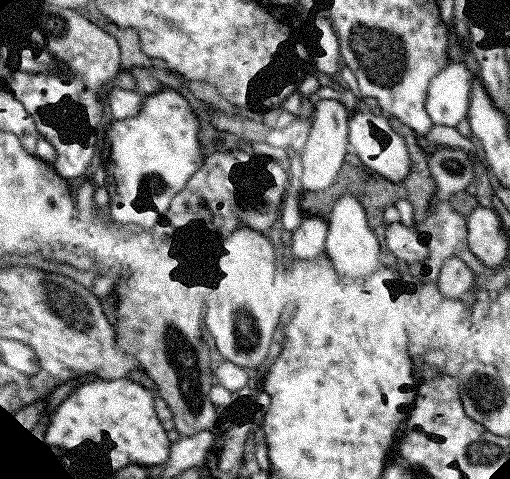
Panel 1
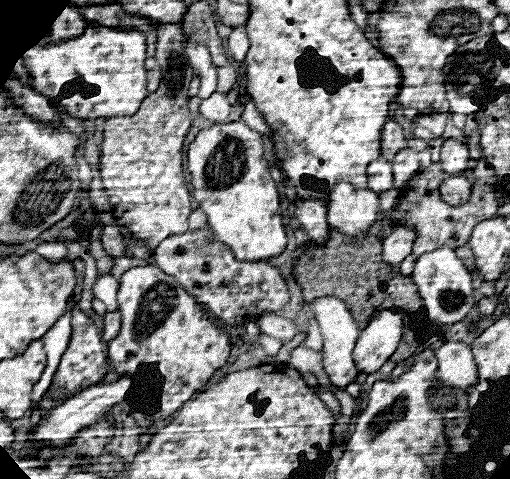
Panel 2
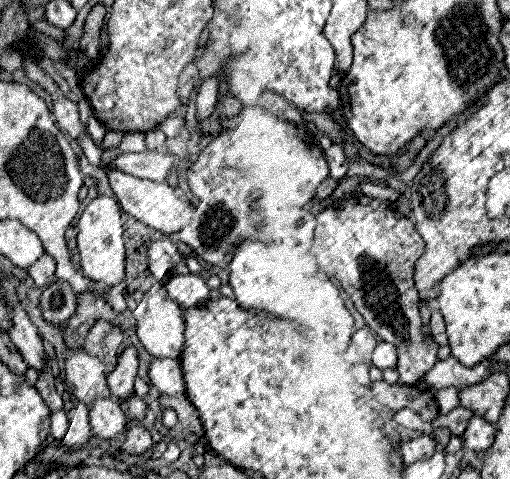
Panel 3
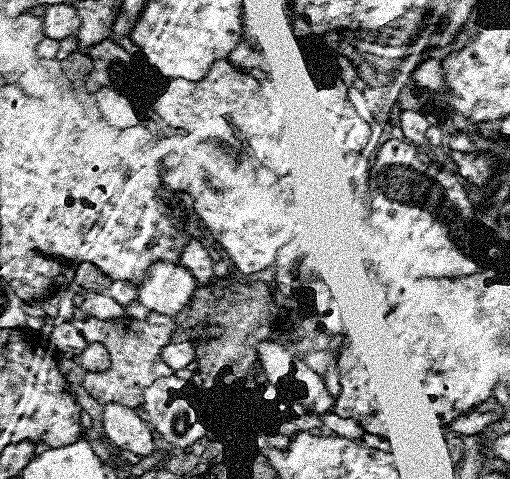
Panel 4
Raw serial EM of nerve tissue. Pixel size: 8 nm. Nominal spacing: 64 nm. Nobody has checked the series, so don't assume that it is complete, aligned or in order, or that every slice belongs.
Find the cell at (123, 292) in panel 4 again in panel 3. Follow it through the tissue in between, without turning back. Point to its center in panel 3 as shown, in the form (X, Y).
(165, 374)

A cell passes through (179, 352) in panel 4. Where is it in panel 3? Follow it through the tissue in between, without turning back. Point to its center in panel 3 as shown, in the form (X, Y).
(120, 384)

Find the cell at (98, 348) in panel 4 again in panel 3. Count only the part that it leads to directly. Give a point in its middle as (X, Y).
(106, 418)

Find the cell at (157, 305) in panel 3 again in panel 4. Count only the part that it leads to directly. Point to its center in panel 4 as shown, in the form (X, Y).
(168, 289)

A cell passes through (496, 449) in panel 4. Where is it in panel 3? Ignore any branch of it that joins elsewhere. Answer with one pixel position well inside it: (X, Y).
(60, 13)

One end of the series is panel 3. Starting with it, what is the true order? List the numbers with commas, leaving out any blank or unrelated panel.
3, 1, 2, 4

